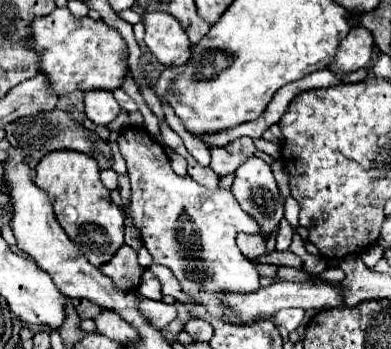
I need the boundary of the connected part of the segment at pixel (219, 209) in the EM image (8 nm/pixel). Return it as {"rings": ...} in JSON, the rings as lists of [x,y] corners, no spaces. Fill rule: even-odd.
{"rings":[[[129,128],[119,136],[119,152],[127,162],[131,180],[129,214],[155,264],[171,268],[181,290],[195,298],[215,318],[229,322],[221,302],[223,292],[251,294],[259,290],[255,264],[235,244],[239,232],[257,232],[257,220],[235,200],[231,188],[207,190],[191,176],[177,176],[171,170],[165,148],[141,128]]]}

